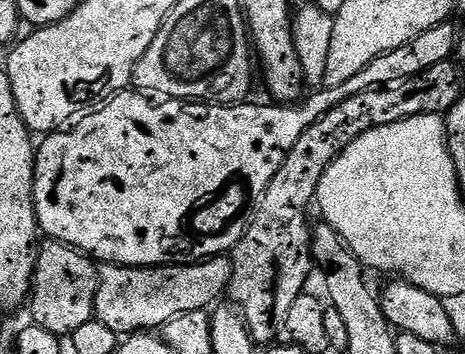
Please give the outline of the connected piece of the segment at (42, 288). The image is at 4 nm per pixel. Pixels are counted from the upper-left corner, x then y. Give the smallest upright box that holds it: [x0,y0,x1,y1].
[31,240,99,338]

